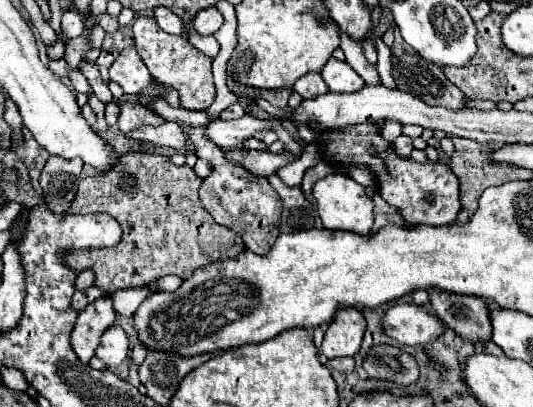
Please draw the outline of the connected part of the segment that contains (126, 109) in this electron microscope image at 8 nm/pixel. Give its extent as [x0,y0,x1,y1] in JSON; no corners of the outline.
[117,101,165,133]

